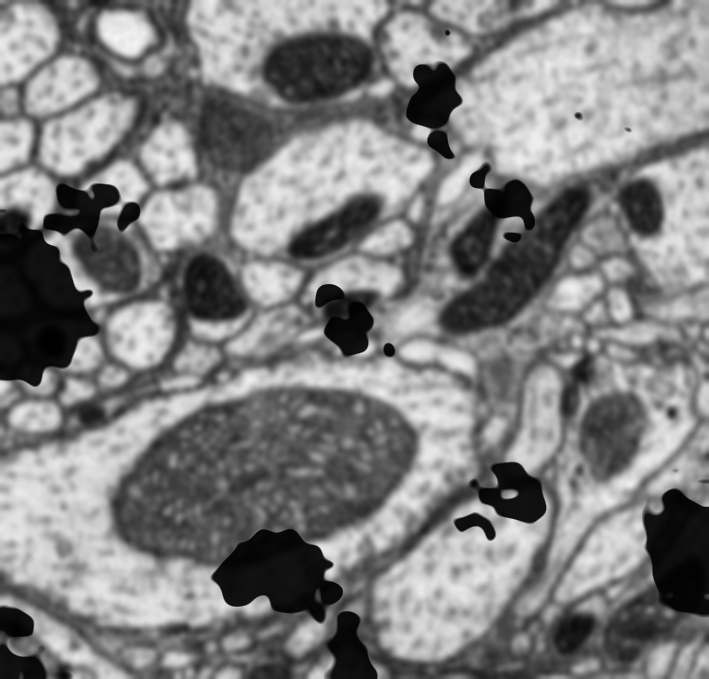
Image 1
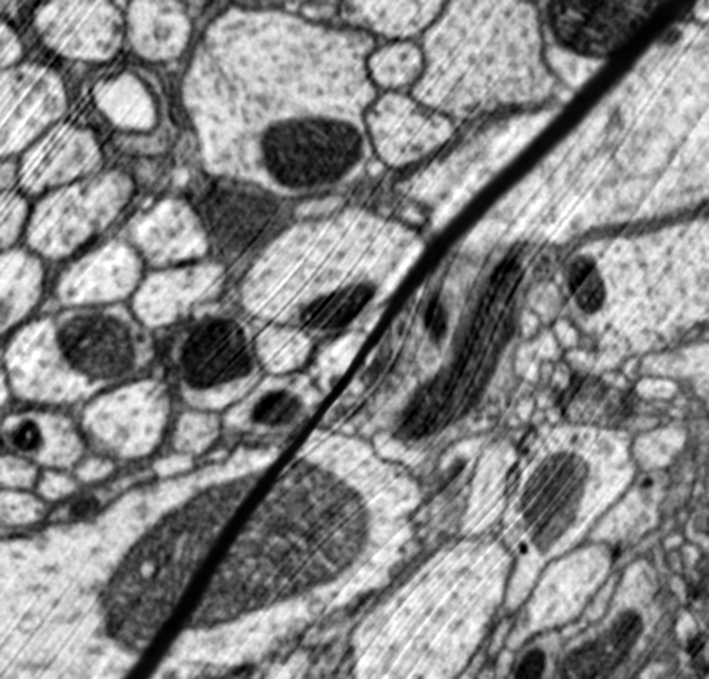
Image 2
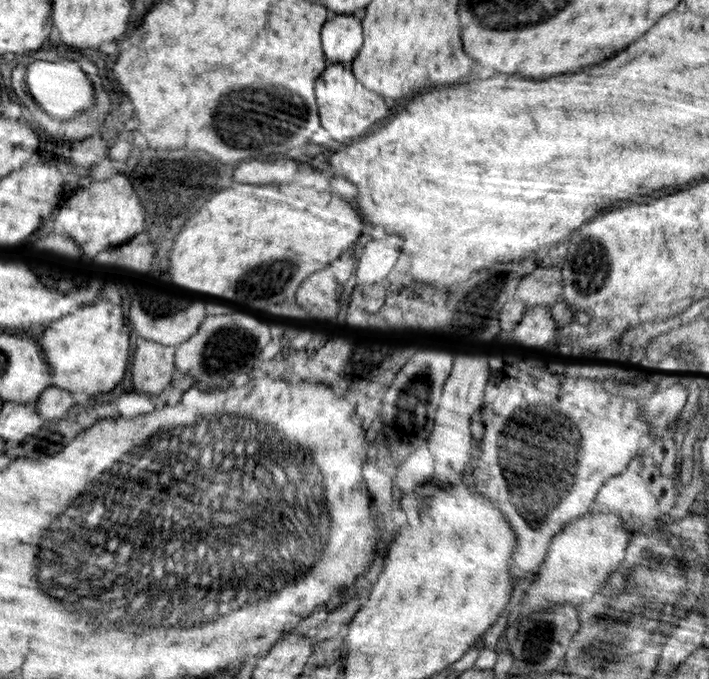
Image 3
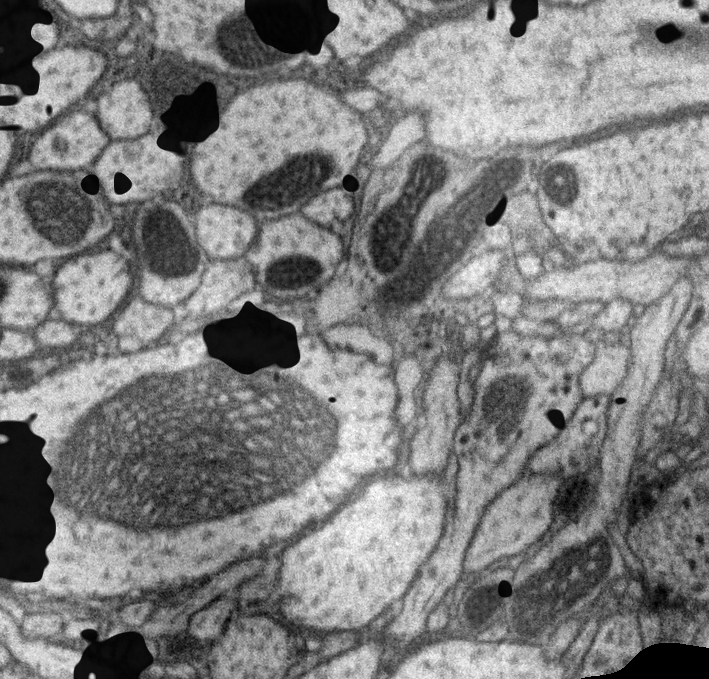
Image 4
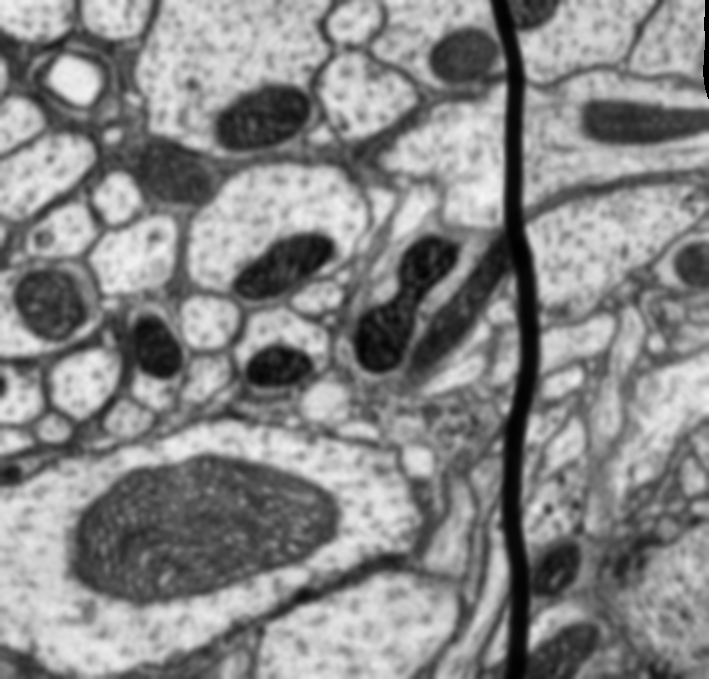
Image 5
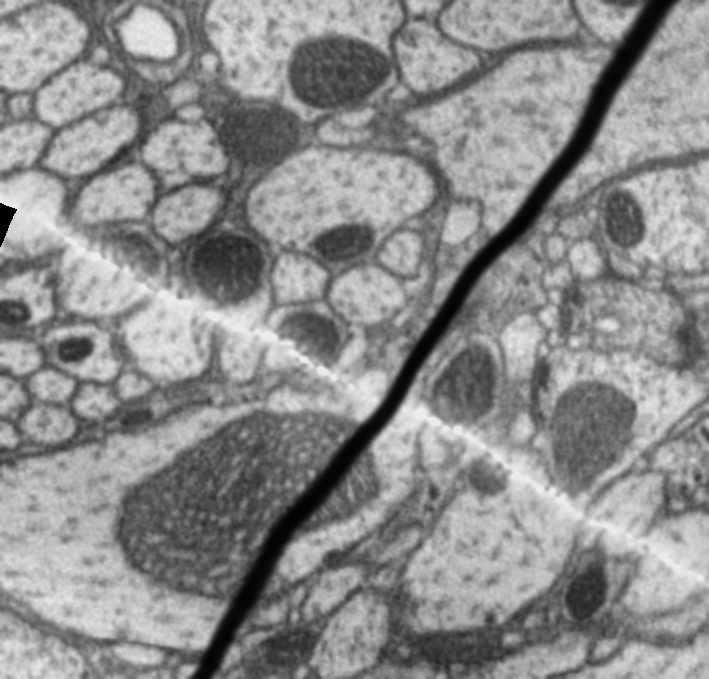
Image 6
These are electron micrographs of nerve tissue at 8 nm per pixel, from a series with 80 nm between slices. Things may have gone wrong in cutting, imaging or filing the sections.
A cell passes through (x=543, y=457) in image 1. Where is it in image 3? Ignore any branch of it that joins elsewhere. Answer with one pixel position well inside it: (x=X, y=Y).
(x=451, y=440)

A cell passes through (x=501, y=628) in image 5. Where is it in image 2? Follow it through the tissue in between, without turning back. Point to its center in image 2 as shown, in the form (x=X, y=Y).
(x=566, y=585)

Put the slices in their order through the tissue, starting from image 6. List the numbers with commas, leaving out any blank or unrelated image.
6, 3, 2, 1, 4, 5

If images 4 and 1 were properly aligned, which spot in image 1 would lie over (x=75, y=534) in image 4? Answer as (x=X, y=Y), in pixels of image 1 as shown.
(x=152, y=566)

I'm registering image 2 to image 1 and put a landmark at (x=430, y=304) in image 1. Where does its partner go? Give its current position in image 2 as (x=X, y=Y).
(x=404, y=390)

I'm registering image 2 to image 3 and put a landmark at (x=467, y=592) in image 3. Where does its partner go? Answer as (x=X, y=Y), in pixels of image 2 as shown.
(x=478, y=607)

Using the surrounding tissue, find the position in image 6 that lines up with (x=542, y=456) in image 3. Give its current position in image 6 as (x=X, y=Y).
(x=588, y=426)

